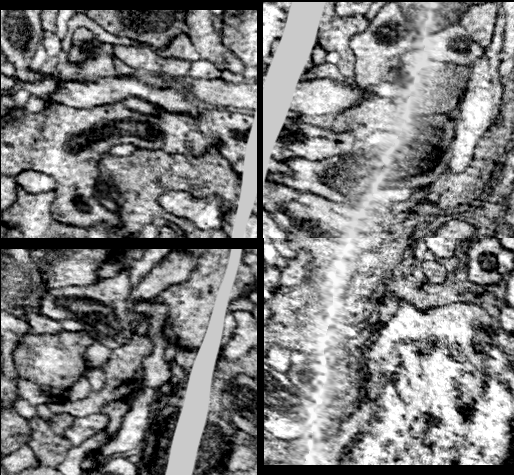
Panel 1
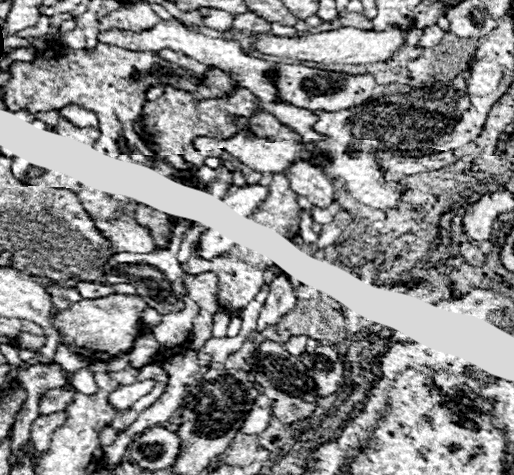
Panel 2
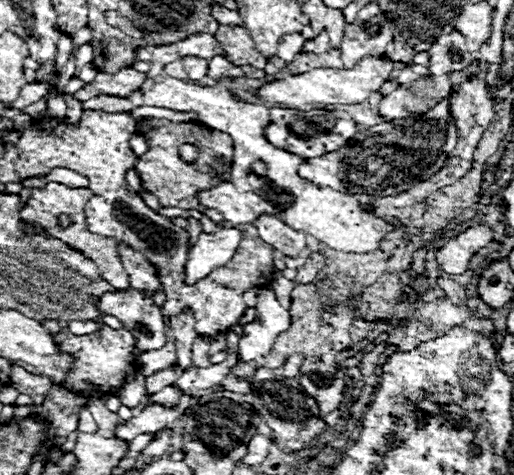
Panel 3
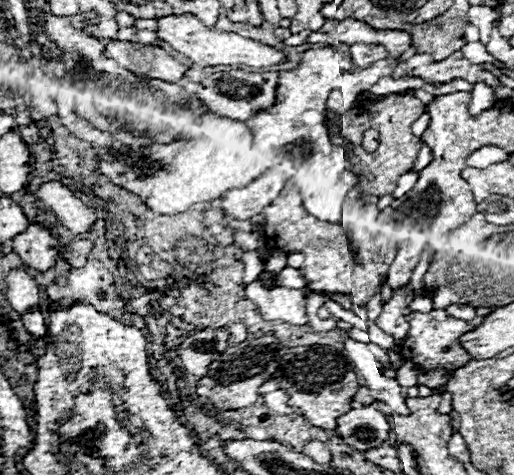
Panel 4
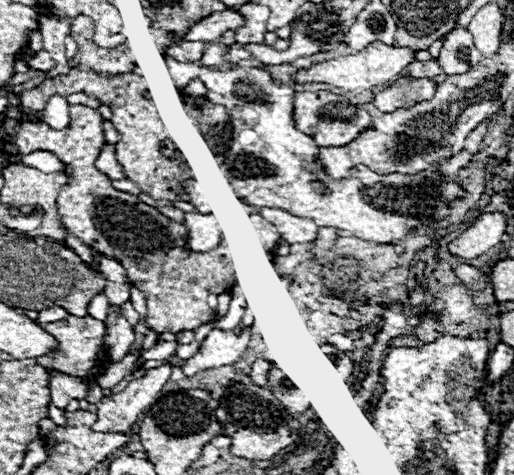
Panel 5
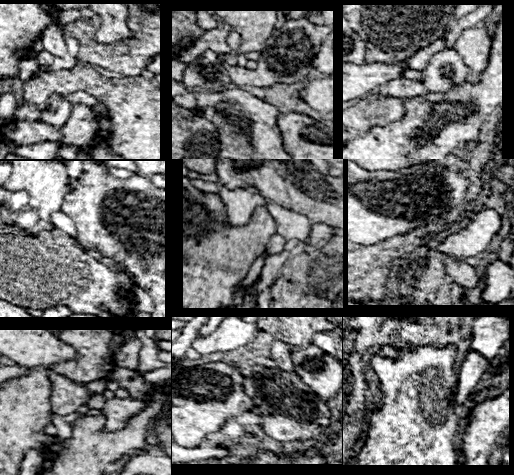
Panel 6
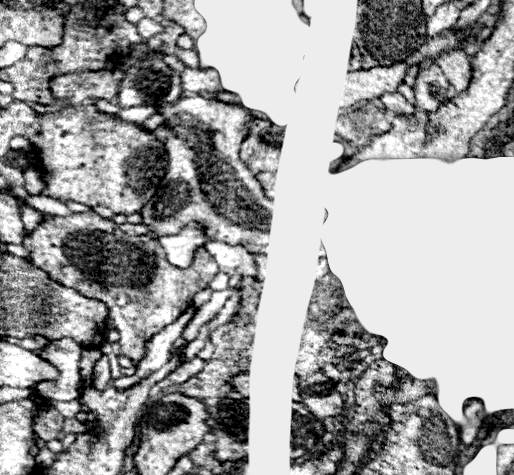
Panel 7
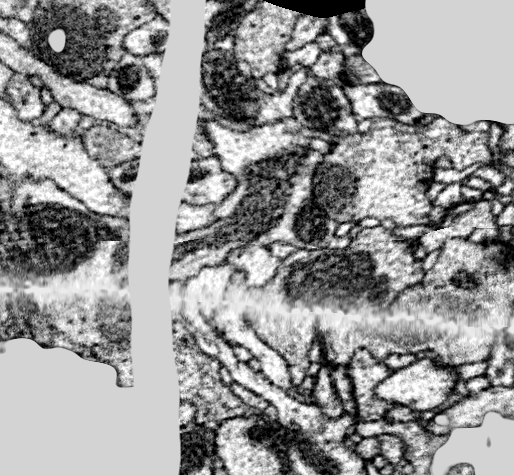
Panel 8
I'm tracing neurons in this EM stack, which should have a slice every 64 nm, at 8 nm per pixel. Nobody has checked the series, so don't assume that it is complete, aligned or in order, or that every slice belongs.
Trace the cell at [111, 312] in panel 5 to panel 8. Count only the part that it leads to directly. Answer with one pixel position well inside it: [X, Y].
[325, 398]

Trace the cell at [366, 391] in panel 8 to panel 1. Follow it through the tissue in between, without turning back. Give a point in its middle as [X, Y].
[54, 363]

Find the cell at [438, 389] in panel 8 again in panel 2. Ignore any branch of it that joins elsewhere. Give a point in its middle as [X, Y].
[1, 290]

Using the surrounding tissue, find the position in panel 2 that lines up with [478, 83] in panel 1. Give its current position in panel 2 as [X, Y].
[488, 53]

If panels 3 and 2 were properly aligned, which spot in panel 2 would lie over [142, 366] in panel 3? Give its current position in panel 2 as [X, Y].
[156, 332]

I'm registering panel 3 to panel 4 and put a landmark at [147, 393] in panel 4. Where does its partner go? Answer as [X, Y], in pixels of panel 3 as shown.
[385, 428]

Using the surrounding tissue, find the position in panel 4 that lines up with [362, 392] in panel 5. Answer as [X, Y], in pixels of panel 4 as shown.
[160, 371]

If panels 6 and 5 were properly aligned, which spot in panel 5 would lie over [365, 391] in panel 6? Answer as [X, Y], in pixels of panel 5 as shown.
[382, 385]

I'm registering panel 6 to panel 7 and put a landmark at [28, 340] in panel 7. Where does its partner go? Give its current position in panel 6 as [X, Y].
[52, 311]

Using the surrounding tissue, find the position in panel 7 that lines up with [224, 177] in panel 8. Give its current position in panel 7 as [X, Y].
[253, 146]

